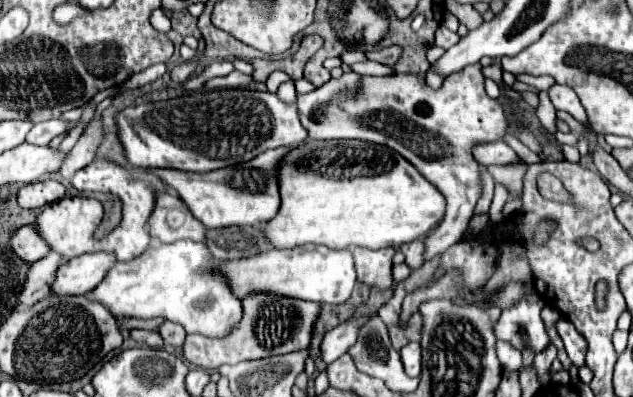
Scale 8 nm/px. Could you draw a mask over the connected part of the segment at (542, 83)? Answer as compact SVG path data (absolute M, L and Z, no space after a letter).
M520 74L520 76L516 76L516 80L520 80L520 82L524 82L524 84L530 84L530 86L534 86L534 88L538 88L538 90L548 90L554 82L548 78L548 76L542 76L542 78L534 78L534 76L526 76L526 74Z

